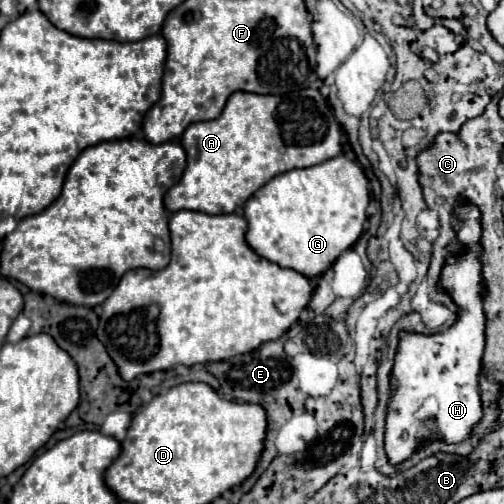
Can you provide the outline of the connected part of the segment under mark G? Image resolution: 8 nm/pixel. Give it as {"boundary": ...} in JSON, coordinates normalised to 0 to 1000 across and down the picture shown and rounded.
{"boundary":[[[665,310],[629,329],[585,333],[562,341],[514,373],[482,409],[482,433],[490,437],[486,476],[526,516],[577,532],[609,552],[625,552],[661,528],[661,516],[692,496],[720,460],[732,409],[732,361],[720,337],[688,310]]]}

